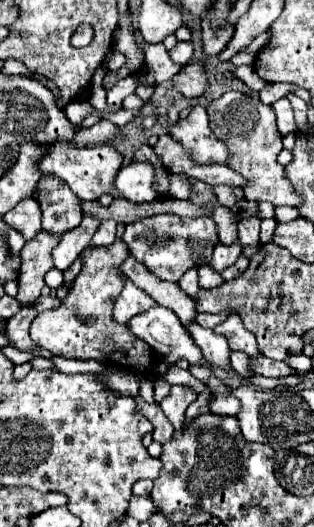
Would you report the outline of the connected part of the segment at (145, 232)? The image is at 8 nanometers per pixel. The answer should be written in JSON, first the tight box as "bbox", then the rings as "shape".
{"bbox":[122,214,218,282],"shape":[[[172,214],[152,216],[152,218],[138,220],[134,224],[128,224],[122,240],[128,244],[132,256],[138,262],[146,264],[146,268],[152,274],[156,274],[160,280],[166,280],[166,282],[178,282],[188,268],[196,266],[196,262],[192,260],[192,250],[190,250],[192,240],[218,244],[216,222],[212,218],[178,218]]]}

